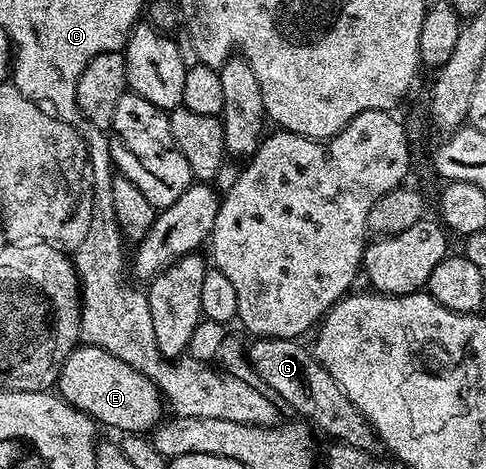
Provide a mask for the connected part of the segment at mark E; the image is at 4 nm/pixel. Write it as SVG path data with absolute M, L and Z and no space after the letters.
M82 343L74 348L57 372L56 391L61 399L66 400L72 408L78 408L80 412L86 412L98 425L106 424L109 428L118 428L121 434L145 434L157 427L163 419L163 397L161 391L151 383L146 376L139 374L135 366L127 366L123 358L115 358L107 350L97 348L93 344Z

